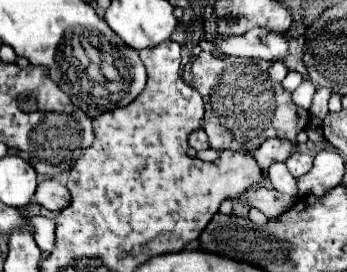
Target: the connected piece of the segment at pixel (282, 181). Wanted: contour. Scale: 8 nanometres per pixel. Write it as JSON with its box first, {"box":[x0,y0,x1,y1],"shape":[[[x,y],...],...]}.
{"box":[268,162,298,197],"shape":[[[277,162],[272,164],[268,169],[268,179],[272,183],[272,187],[280,193],[288,193],[292,197],[298,197],[298,189],[296,189],[296,179],[288,173],[285,163]]]}

